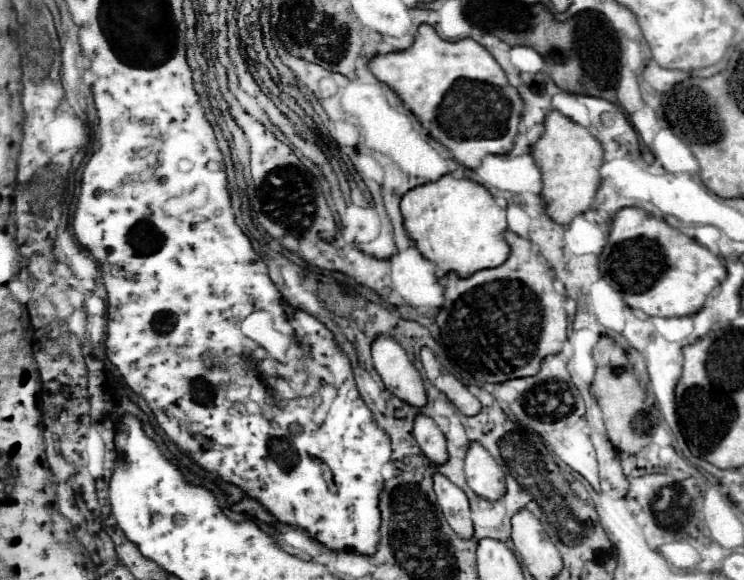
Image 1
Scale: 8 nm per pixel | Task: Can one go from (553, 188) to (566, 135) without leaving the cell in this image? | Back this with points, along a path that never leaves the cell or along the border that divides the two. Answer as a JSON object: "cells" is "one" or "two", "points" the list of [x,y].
{"cells":"one","points":[[558,178]]}

